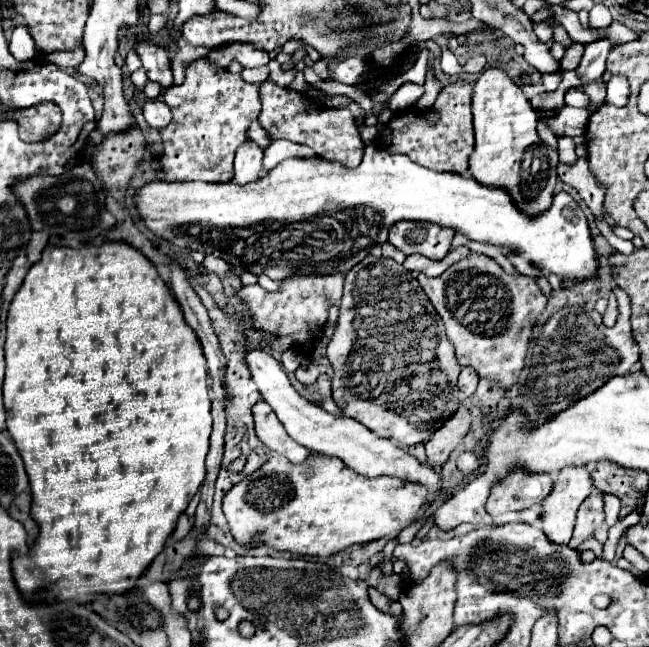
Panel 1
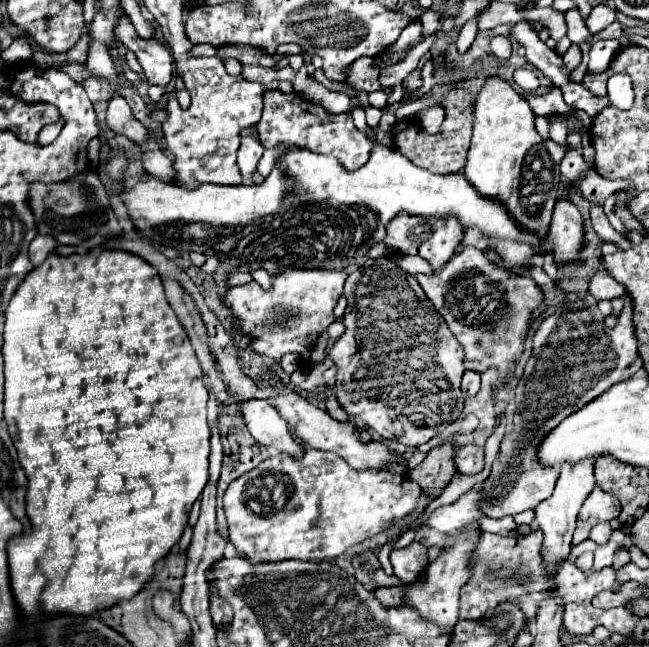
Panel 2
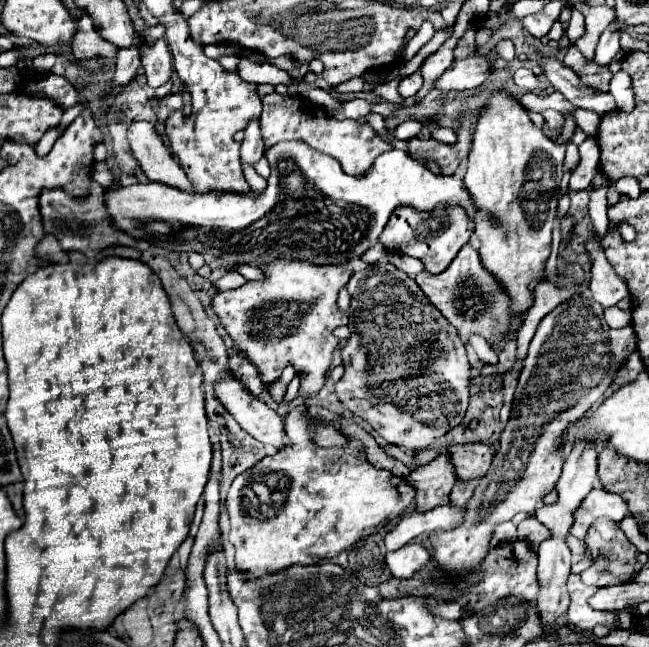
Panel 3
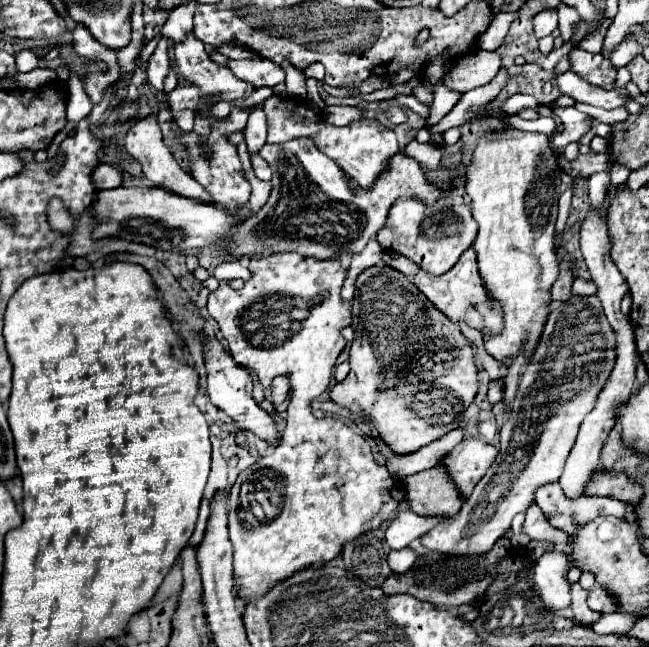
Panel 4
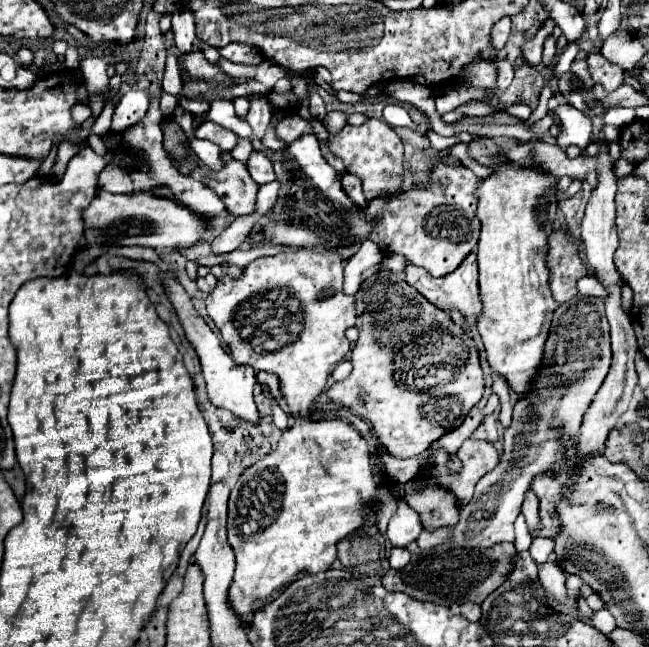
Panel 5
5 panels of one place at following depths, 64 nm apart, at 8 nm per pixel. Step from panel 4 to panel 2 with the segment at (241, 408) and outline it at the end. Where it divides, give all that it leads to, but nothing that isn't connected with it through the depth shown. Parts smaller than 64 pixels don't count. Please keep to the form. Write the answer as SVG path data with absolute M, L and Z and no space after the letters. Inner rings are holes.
M248 400L242 404L242 416L250 434L268 448L276 452L286 452L292 458L302 458L304 448L290 436L286 422L268 404L268 400Z

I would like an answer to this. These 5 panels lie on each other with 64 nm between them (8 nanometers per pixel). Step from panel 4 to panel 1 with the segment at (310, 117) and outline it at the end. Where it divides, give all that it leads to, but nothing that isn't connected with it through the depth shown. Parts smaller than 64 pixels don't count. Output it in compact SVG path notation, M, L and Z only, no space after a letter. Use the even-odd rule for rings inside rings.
M264 80L260 84L260 102L262 110L258 122L268 134L276 138L286 138L290 142L310 146L318 156L338 162L346 168L356 168L364 154L364 142L360 140L360 132L354 124L354 116L350 110L346 112L324 112L322 106L314 104L306 94L280 88L272 80Z

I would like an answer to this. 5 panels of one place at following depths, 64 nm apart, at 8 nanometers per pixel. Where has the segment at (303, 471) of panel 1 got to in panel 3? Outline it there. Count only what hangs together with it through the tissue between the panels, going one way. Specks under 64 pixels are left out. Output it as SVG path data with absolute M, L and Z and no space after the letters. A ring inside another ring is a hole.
M294 406L290 410L286 416L286 446L236 476L226 496L226 510L230 516L228 540L236 548L236 568L248 570L256 576L282 570L292 564L316 564L330 560L342 550L352 548L358 540L400 518L416 498L416 488L404 478L398 478L388 470L378 470L368 460L358 458L358 452L364 452L364 446L358 440L350 440L348 450L328 450L312 444L308 424L302 418L304 414L306 406Z

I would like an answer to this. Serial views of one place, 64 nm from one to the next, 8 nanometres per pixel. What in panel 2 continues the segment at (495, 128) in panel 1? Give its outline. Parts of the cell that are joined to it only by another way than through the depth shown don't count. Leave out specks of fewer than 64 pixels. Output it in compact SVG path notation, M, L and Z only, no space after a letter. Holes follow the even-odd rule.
M488 76L474 104L474 136L464 168L466 178L484 196L506 202L510 214L528 230L544 234L556 204L560 186L560 160L564 148L554 142L544 142L534 128L534 112L526 98L500 76Z

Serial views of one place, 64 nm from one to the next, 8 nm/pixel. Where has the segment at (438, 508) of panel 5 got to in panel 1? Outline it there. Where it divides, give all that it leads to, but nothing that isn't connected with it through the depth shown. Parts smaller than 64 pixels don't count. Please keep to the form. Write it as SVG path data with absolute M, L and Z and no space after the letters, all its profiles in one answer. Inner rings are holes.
M460 406L446 422L440 426L434 434L432 440L424 442L426 446L426 456L428 456L428 466L440 470L440 464L448 460L448 454L460 444L460 440L468 432L468 420L470 412L466 406Z

